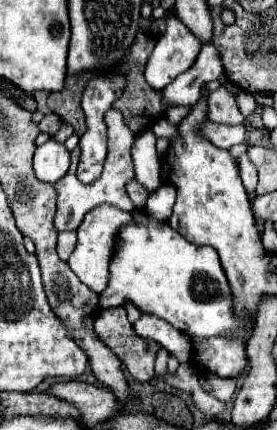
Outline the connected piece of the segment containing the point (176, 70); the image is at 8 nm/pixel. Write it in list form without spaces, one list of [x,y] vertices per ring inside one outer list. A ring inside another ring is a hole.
[[[176,19],[168,21],[164,37],[158,39],[146,63],[146,81],[152,89],[164,89],[196,61],[202,43]]]

